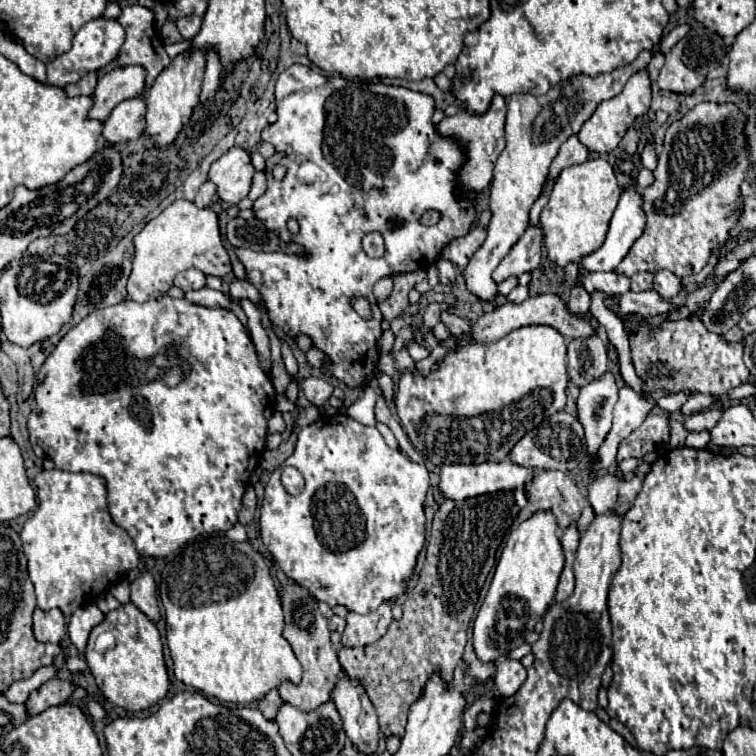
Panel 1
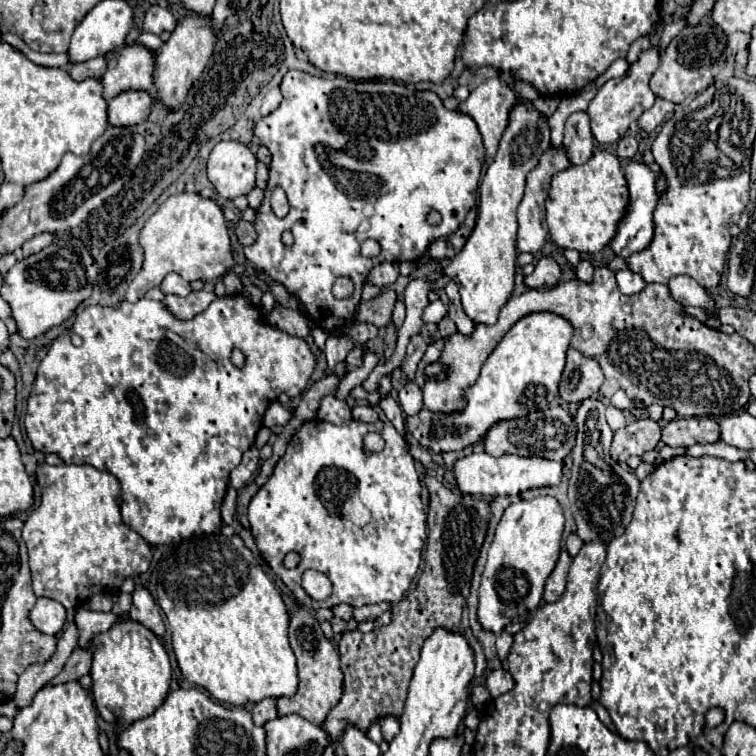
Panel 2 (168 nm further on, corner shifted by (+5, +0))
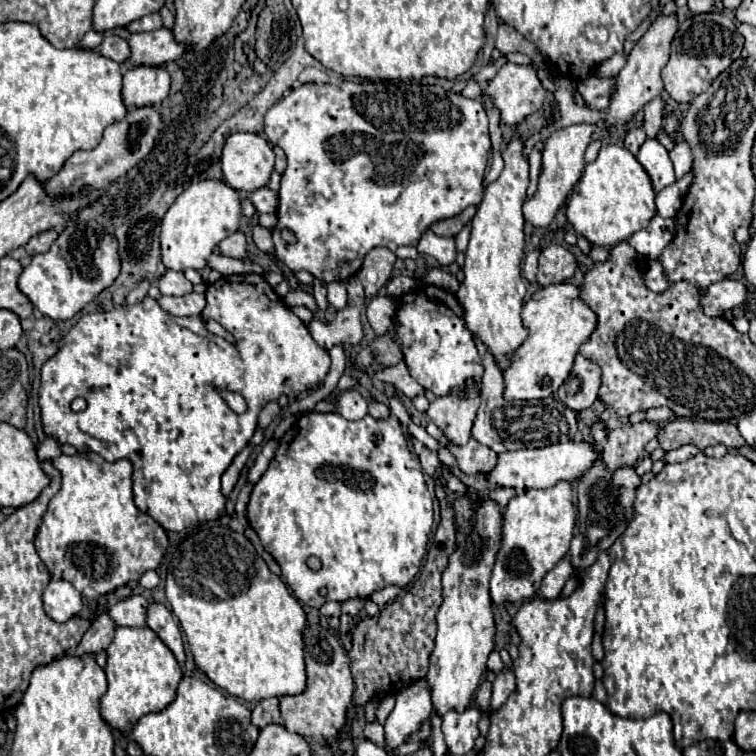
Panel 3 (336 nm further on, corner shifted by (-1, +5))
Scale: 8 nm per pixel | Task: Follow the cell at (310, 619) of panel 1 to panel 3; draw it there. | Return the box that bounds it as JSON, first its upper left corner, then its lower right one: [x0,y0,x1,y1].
[280,625,354,743]

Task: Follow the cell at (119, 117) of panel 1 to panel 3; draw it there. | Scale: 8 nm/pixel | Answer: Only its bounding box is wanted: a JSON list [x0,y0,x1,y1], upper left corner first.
[122,67,170,109]

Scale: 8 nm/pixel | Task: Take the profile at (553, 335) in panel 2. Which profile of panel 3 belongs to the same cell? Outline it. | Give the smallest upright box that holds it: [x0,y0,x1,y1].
[502,283,596,401]

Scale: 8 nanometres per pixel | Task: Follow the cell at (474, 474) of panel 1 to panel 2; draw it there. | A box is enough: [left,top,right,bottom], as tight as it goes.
[454,452,562,498]

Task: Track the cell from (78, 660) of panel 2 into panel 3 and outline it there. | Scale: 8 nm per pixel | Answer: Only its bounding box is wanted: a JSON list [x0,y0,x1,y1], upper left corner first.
[74,613,116,657]

